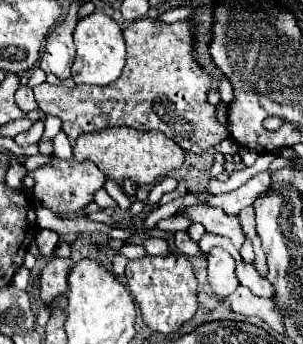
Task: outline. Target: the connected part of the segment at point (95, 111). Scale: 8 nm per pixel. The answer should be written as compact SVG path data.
M142 18L138 22L132 22L124 30L124 40L128 46L128 62L124 66L122 76L106 87L79 85L74 89L66 86L52 86L48 82L42 82L34 88L36 102L44 114L58 116L62 120L62 132L76 140L80 134L88 132L102 132L112 126L130 126L140 132L148 130L160 130L168 138L172 138L176 144L182 146L186 152L202 154L214 146L218 146L224 138L230 136L226 124L220 124L216 118L214 104L208 102L208 90L212 86L212 76L198 66L198 62L192 56L194 50L194 26L190 22L176 22L166 24L154 18Z

